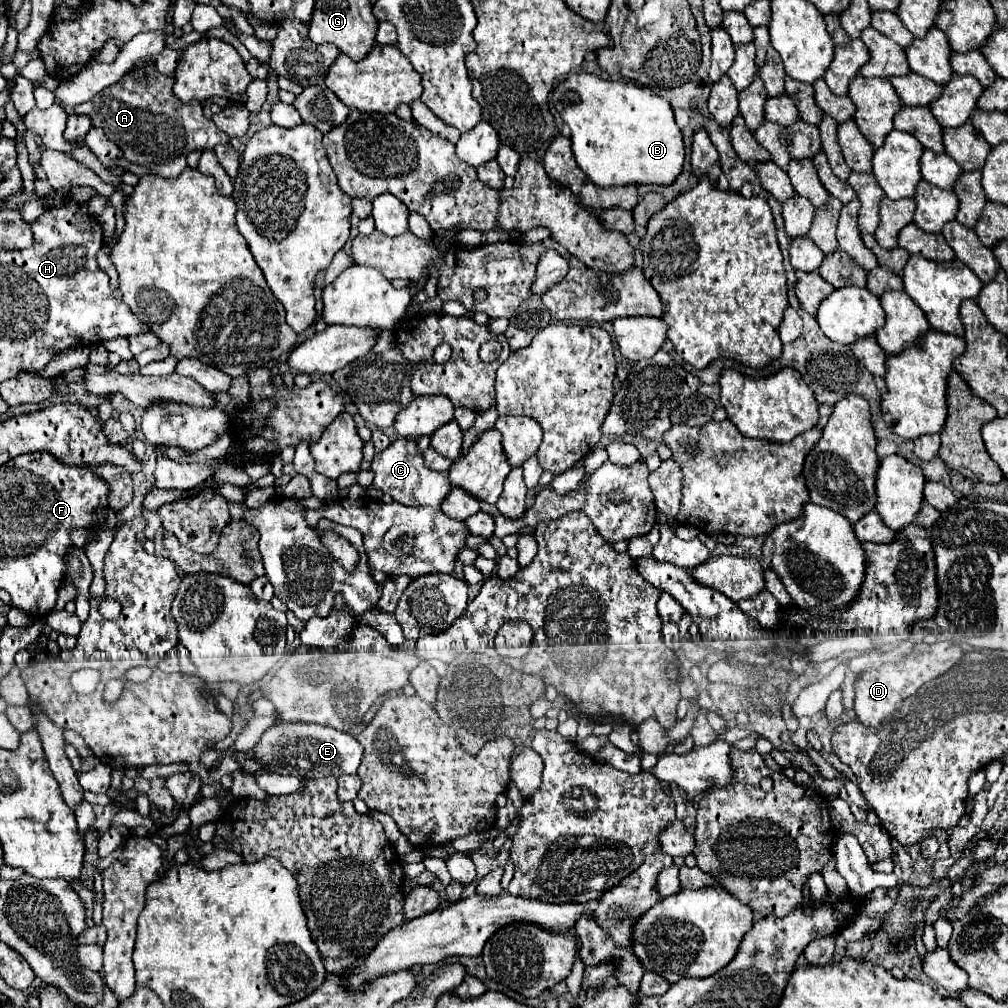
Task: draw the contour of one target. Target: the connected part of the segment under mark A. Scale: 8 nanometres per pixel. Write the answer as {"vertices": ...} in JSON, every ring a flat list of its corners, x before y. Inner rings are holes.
{"vertices":[[149,63,125,73,117,83,97,93,91,101,75,105,73,111,77,115,89,115,93,127,103,129,105,135,123,149,125,159,137,165,165,163,175,157,185,157,193,149,203,151,205,147,229,143,229,137,203,115,199,103,185,105,173,95,173,83,173,77,159,73,155,65]]}

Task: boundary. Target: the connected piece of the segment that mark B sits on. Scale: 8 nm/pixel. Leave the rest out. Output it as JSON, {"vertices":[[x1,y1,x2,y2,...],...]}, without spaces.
{"vertices":[[575,73,557,85,553,105,571,127,579,167,595,185,671,185,683,171,685,145,671,103,649,89,625,81,603,81,591,73]]}

